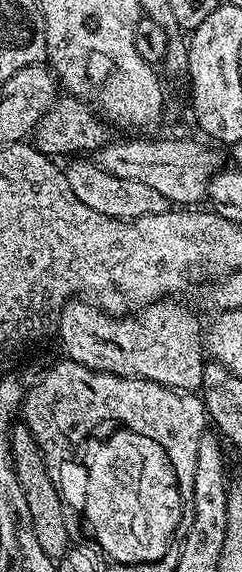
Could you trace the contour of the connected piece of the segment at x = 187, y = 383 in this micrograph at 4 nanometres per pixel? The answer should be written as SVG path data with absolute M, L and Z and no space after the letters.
M78 297L71 299L70 302L63 305L62 312L60 313L60 317L56 324L56 335L59 335L59 337L62 338L62 347L66 350L65 358L71 363L79 363L93 371L107 371L113 375L126 375L129 379L147 379L148 381L159 383L165 387L172 387L175 391L184 391L187 393L197 392L199 388L201 388L204 369L206 368L204 358L202 359L202 355L204 356L204 327L203 324L198 324L197 317L194 316L184 304L174 302L178 301L167 297L158 300L157 303L149 303L143 311L136 311L133 315L115 317L106 314L105 311L101 311L100 308L94 306L94 304L89 301L83 301Z

